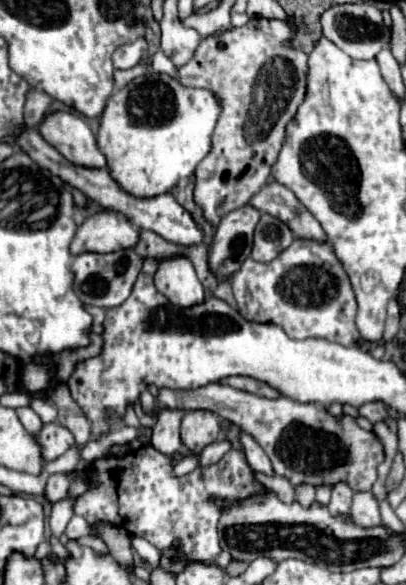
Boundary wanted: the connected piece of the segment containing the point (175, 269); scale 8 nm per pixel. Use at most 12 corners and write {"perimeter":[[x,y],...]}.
{"perimeter":[[159,264],[155,286],[177,308],[205,302],[193,264]]}

